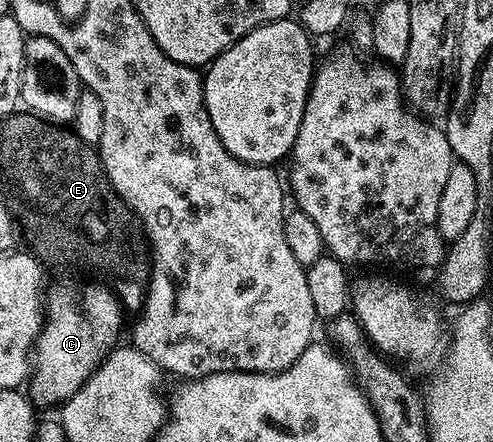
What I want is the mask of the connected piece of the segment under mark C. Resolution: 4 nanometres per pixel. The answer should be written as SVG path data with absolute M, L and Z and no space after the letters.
M58 284L52 288L44 300L44 323L38 333L38 340L34 343L32 375L28 380L28 395L39 409L50 408L53 404L65 404L76 394L76 390L84 386L84 382L88 382L88 378L119 343L118 331L122 328L122 316L124 317L115 293L113 296L106 288L97 288L94 284L84 285L82 292L78 292L74 284Z

